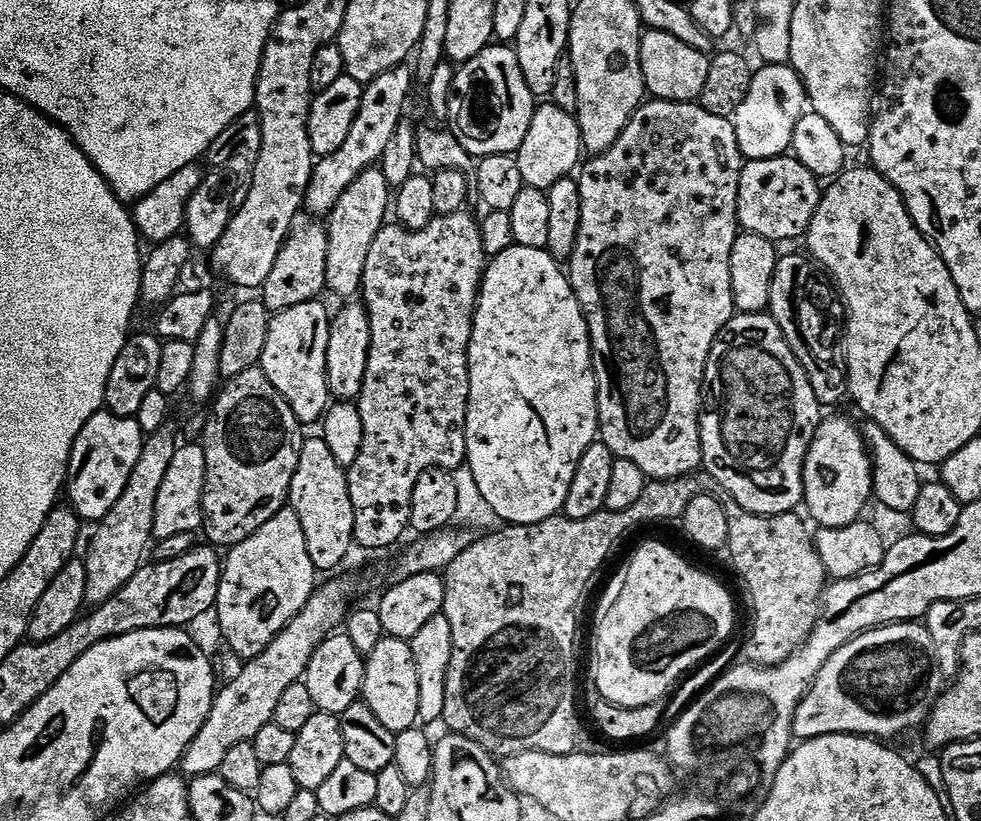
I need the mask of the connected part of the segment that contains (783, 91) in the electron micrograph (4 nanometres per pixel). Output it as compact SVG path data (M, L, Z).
M764 64L761 69L753 75L750 90L734 117L738 146L745 161L785 155L791 149L794 130L809 107L808 91L792 67L788 64Z

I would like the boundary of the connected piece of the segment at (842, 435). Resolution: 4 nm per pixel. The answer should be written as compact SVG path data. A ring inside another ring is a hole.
M840 416L823 419L804 463L803 486L805 511L820 528L838 529L857 523L874 494L872 458L863 431Z

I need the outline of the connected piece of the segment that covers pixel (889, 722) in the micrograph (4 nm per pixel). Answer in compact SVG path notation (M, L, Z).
M920 622L885 624L883 628L871 628L855 636L846 646L839 648L824 665L816 680L802 698L794 714L792 735L803 742L822 738L830 734L866 736L892 742L895 736L923 729L928 713L939 700L946 681L940 673L940 663L934 650L934 638L930 638L927 627Z

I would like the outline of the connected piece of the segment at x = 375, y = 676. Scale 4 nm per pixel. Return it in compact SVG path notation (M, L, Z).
M384 636L366 656L364 666L363 703L374 710L374 718L386 726L391 732L401 732L417 727L418 714L418 666L414 666L412 645L407 640L399 640L393 636Z

